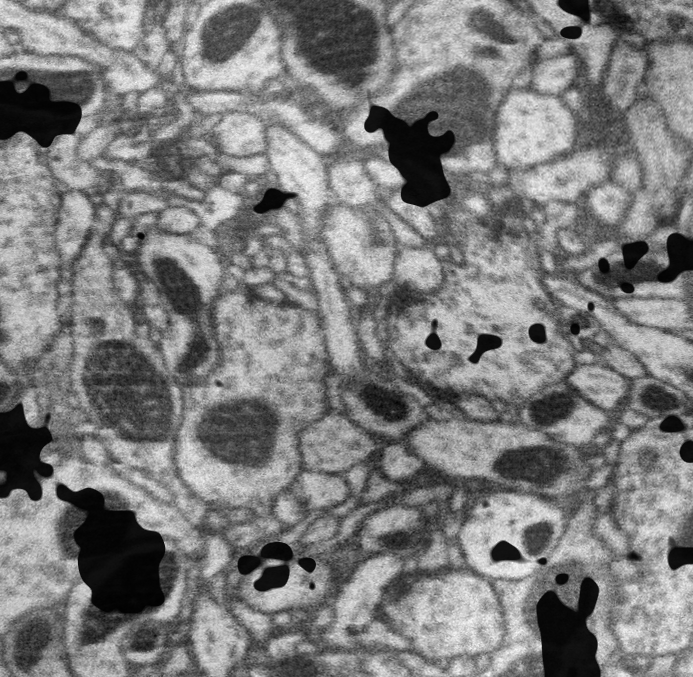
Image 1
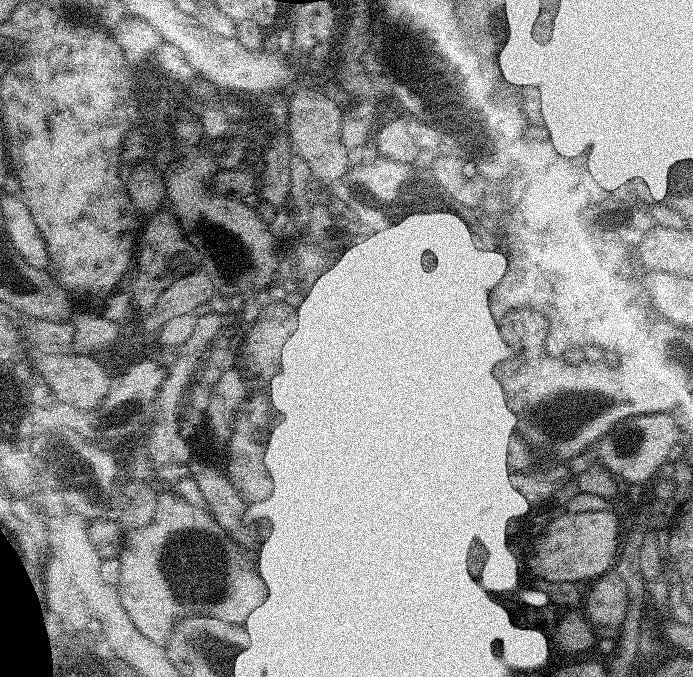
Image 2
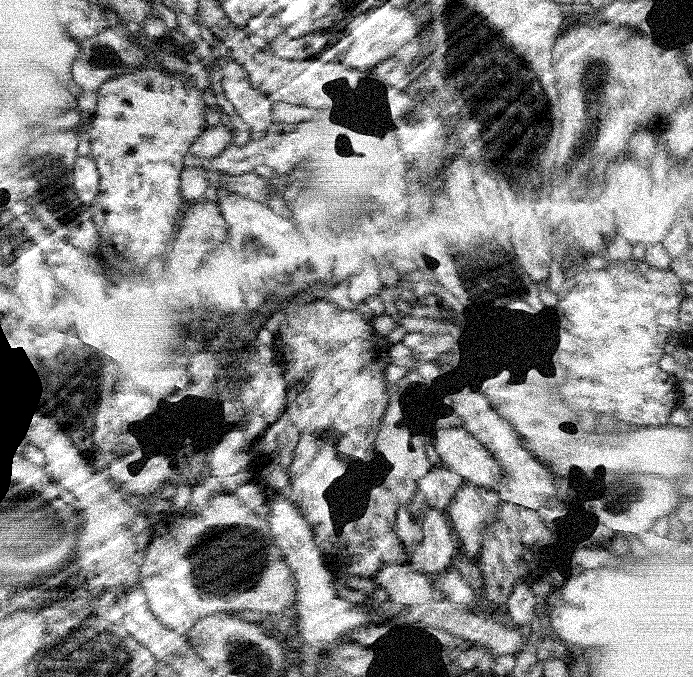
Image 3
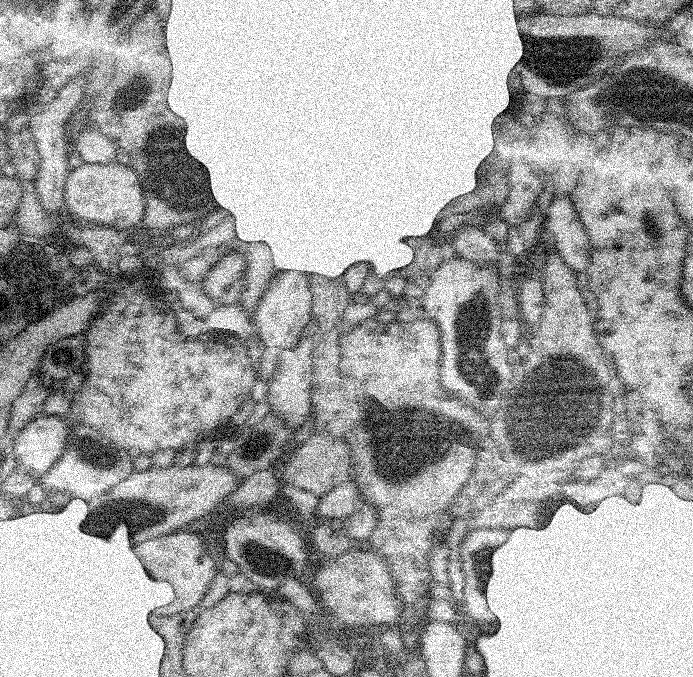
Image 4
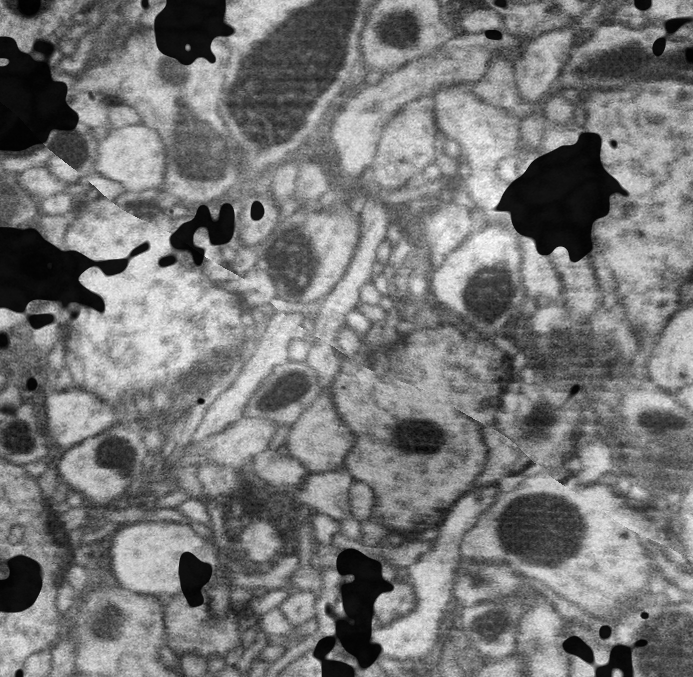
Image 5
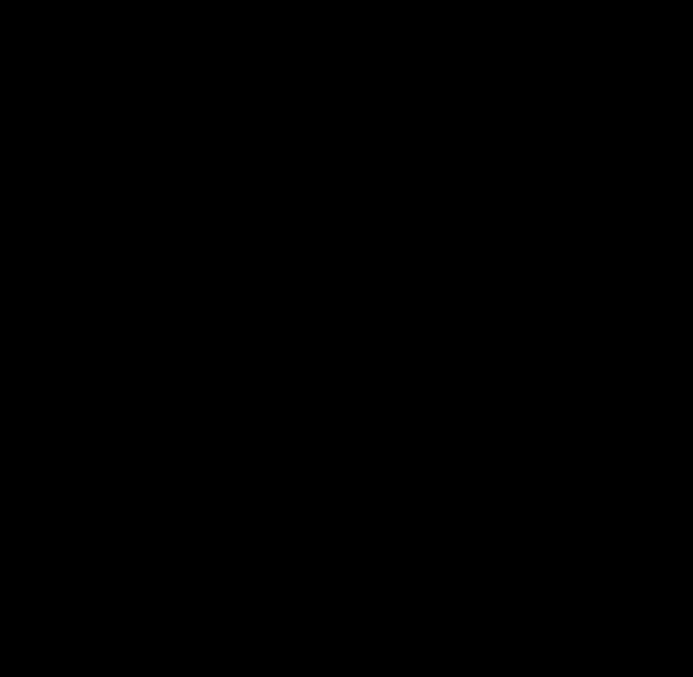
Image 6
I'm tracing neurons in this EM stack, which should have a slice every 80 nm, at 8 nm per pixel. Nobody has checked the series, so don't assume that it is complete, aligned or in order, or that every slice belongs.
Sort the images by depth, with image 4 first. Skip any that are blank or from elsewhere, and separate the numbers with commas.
4, 1, 5, 3, 2

